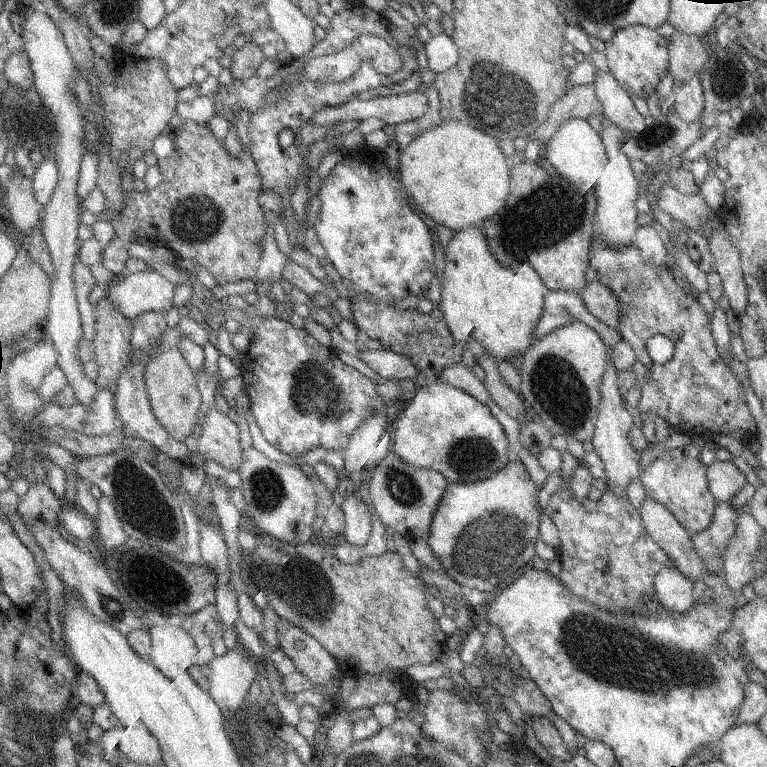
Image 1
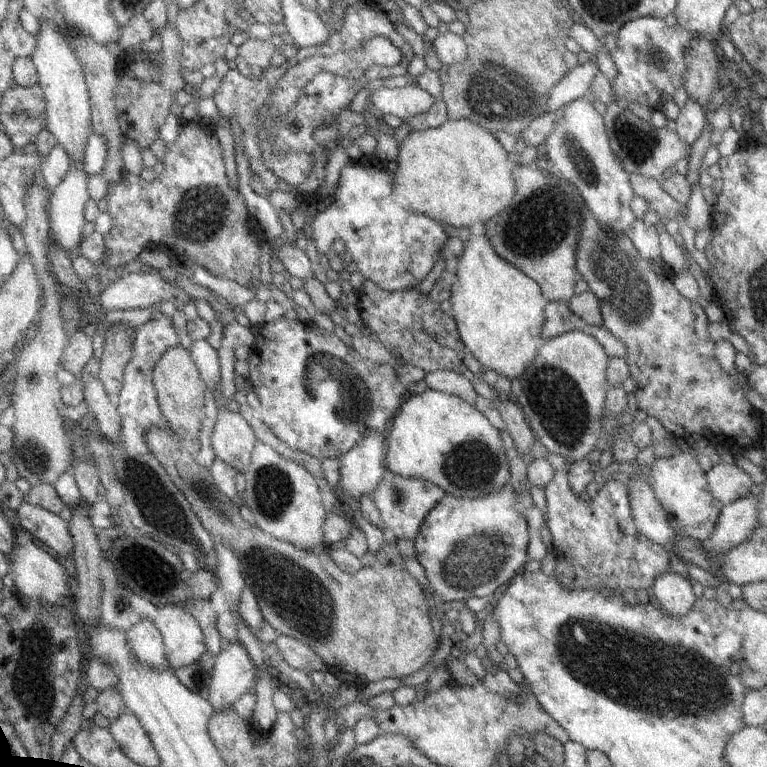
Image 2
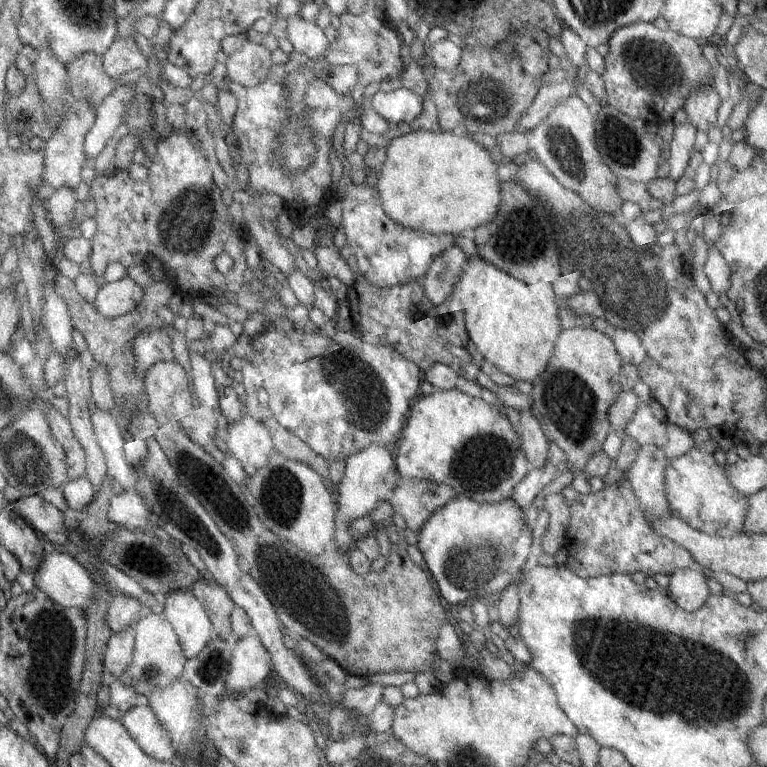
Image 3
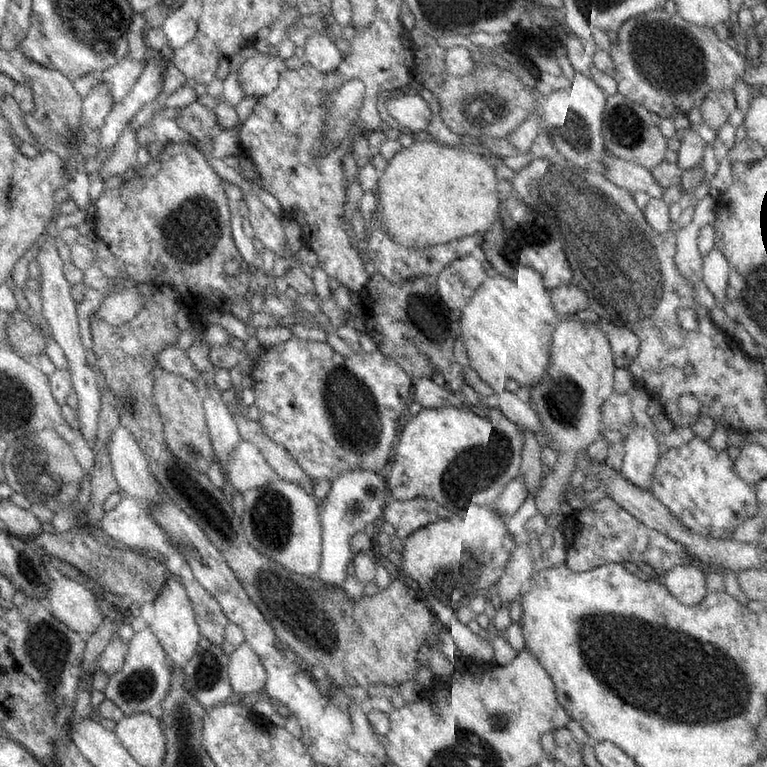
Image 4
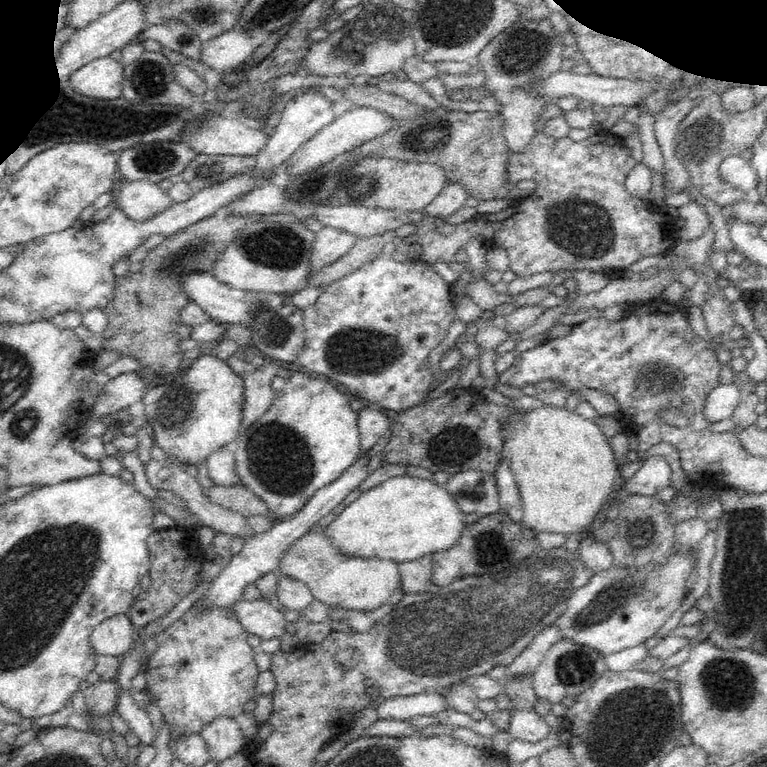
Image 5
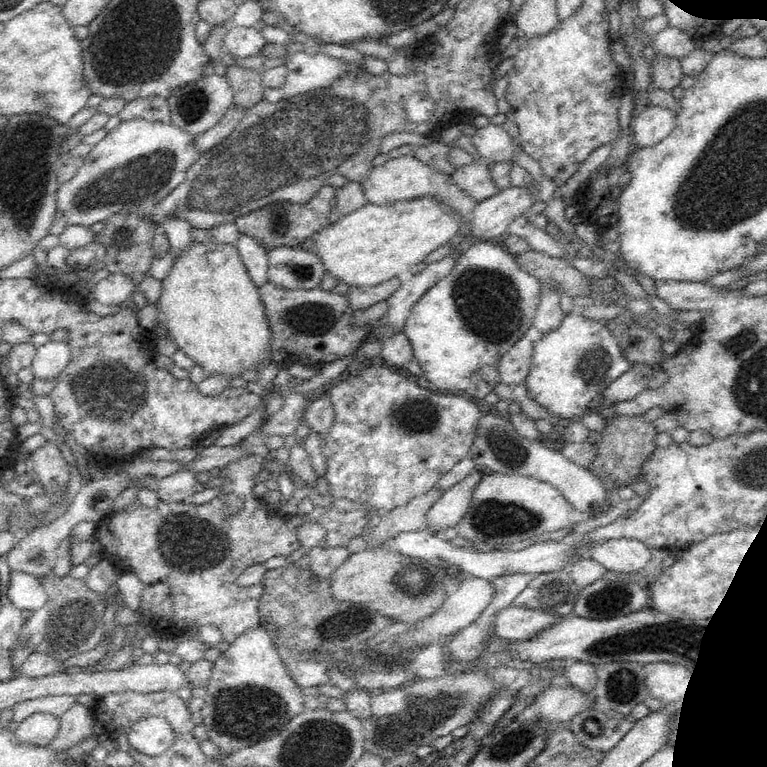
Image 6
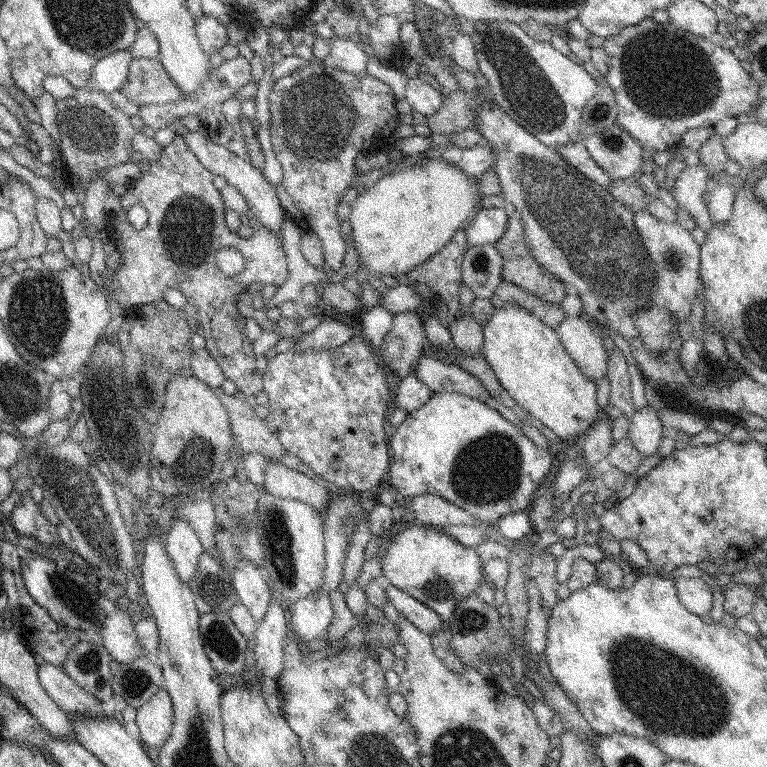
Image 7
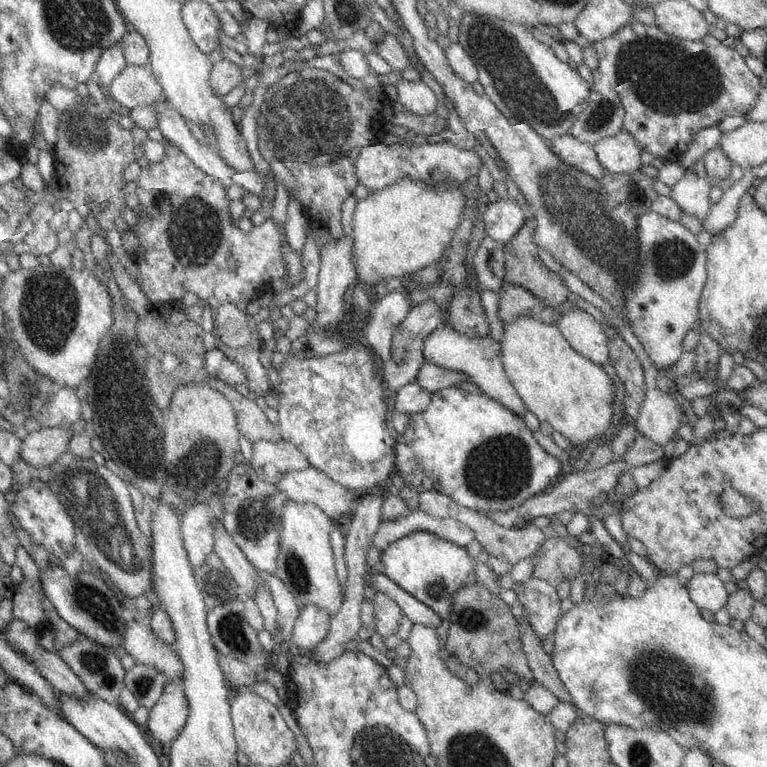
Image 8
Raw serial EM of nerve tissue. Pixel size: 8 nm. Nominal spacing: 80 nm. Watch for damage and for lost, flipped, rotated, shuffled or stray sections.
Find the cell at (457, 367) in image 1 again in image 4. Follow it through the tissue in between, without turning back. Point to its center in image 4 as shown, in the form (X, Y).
(428, 395)

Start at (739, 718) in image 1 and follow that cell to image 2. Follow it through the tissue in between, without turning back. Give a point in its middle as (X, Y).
(758, 705)

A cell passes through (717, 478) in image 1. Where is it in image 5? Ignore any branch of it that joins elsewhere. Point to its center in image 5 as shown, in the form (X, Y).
(224, 737)

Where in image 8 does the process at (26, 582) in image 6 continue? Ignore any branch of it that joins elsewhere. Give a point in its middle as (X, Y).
(111, 61)

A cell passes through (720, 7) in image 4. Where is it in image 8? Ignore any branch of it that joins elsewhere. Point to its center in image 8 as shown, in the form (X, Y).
(673, 17)

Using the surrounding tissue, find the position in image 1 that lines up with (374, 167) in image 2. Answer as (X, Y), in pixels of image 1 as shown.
(368, 174)

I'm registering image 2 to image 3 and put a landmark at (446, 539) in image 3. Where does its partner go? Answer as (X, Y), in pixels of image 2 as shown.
(437, 543)

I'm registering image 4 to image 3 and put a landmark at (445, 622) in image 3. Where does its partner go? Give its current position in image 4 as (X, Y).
(435, 636)

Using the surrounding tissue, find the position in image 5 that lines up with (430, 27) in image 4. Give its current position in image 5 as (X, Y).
(732, 507)

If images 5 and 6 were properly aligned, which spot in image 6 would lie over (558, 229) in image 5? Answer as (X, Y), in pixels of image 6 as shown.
(210, 539)

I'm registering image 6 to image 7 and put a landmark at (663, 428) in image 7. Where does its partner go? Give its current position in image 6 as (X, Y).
(484, 119)

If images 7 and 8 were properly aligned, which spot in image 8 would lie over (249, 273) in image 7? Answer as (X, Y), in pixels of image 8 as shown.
(256, 271)

